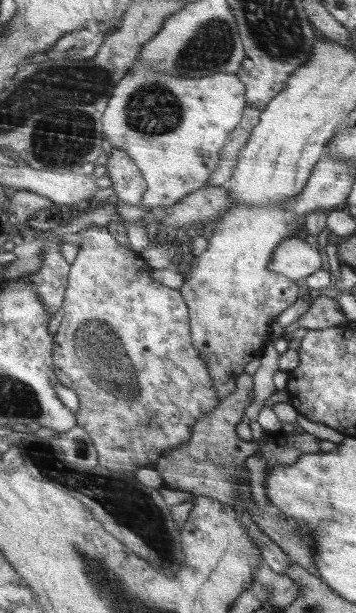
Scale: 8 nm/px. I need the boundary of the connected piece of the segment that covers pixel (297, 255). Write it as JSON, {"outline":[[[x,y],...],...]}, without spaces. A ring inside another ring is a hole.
{"outline":[[[298,237],[290,238],[276,248],[269,264],[269,268],[274,272],[292,280],[302,280],[325,267],[317,244]]]}

